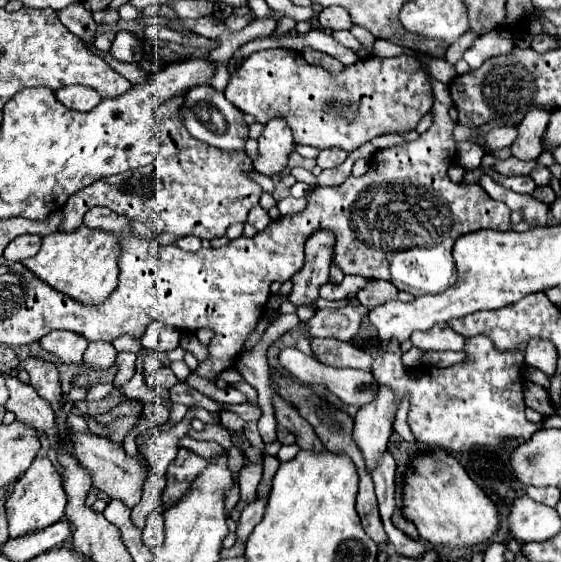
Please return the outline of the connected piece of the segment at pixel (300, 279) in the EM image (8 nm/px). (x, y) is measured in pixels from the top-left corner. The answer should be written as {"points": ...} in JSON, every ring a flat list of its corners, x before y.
{"points":[[327,230,315,232,305,244,305,266,291,278,293,288,289,302,293,306,309,306,315,310,319,288,329,282,329,266,333,258,335,238]]}

